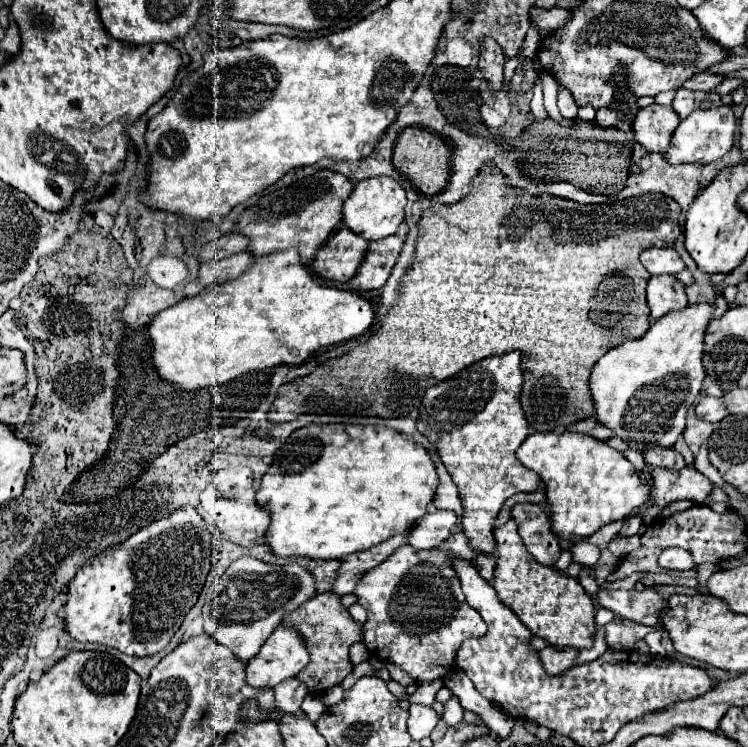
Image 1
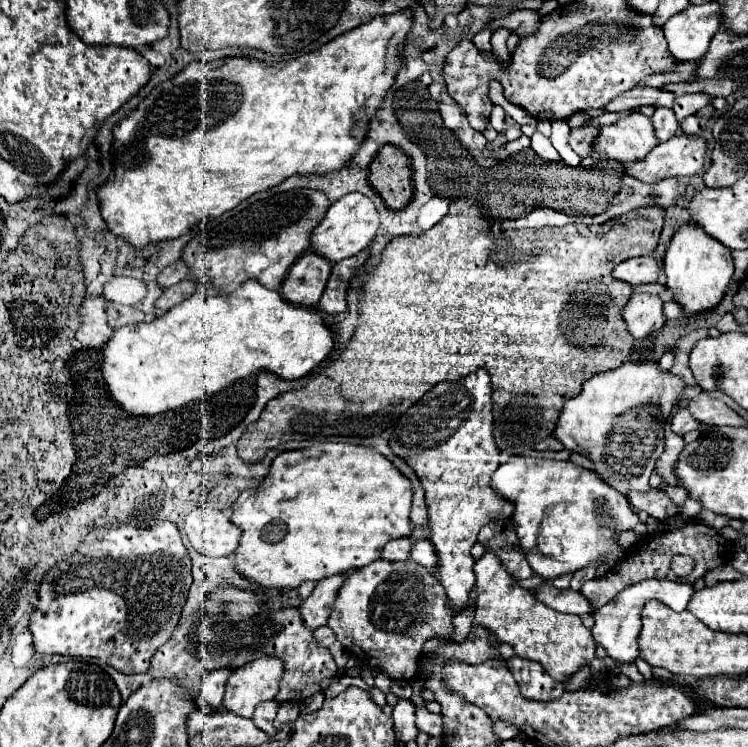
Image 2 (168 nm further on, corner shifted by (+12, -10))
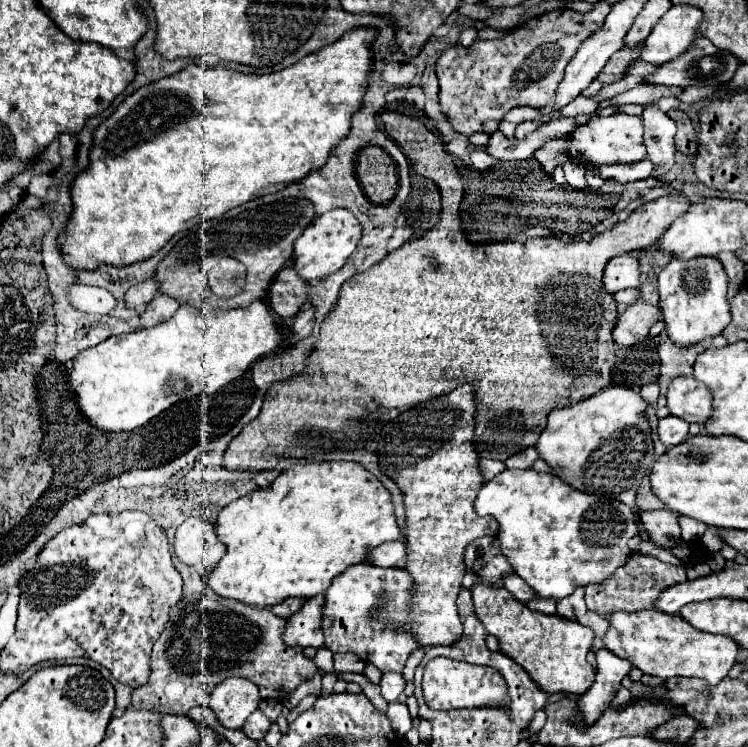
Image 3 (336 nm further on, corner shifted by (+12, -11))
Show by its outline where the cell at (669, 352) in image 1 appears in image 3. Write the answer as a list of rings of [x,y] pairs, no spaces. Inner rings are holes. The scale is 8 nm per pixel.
[[[608,386],[572,406],[552,410],[536,450],[554,468],[554,474],[570,486],[620,500],[634,508],[640,482],[650,474],[650,466],[656,460],[646,414],[648,406],[638,388]]]

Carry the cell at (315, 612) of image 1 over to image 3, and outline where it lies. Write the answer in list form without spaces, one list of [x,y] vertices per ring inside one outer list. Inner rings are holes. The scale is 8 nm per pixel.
[[[184,596],[180,604],[170,612],[170,620],[162,636],[156,640],[152,650],[152,672],[144,686],[132,692],[134,708],[156,708],[168,714],[188,714],[196,706],[204,706],[210,700],[210,692],[216,684],[230,676],[242,676],[252,680],[260,688],[262,698],[284,700],[288,698],[304,680],[316,676],[316,664],[312,658],[304,656],[304,648],[288,646],[282,640],[286,630],[286,620],[272,614],[268,608],[248,606],[236,600],[208,602],[200,596]]]

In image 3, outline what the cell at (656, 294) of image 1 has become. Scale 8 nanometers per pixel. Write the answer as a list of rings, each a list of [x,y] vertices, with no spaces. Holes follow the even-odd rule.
[[[638,300],[636,304],[630,304],[616,322],[614,328],[614,340],[618,346],[634,346],[638,342],[644,342],[648,338],[650,328],[658,320],[658,306],[652,306],[648,302]]]

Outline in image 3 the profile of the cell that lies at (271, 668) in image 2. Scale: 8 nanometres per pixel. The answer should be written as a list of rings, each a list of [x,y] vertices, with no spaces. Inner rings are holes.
[[[232,676],[214,688],[208,706],[214,710],[218,722],[224,728],[238,730],[258,708],[260,700],[262,698],[256,684],[246,678]]]

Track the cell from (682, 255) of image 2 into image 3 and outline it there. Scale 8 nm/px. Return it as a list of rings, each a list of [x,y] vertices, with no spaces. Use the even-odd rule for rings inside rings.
[[[698,256],[690,260],[672,258],[658,274],[660,308],[670,340],[678,346],[692,346],[708,336],[720,334],[730,322],[730,306],[726,300],[728,276],[722,262],[714,256]]]

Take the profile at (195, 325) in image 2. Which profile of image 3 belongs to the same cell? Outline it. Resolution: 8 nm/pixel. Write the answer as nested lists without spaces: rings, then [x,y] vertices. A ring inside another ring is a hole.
[[[256,300],[246,308],[216,308],[212,312],[202,312],[192,304],[182,304],[166,322],[160,322],[152,328],[110,336],[98,346],[80,352],[80,356],[74,358],[72,370],[68,372],[68,382],[70,388],[78,394],[78,406],[84,418],[104,432],[128,432],[144,426],[150,418],[158,416],[180,400],[218,392],[232,380],[240,378],[248,366],[252,366],[262,356],[278,354],[282,350],[282,342],[282,330],[274,322],[274,314],[266,300]]]

